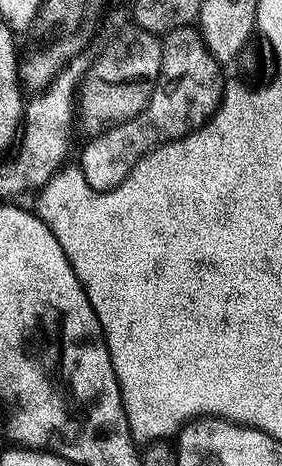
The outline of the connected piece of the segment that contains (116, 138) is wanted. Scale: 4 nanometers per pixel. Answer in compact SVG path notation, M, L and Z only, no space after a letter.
M194 27L178 28L166 33L163 40L161 74L149 98L147 108L123 124L104 128L83 148L77 167L85 174L85 182L98 192L108 192L125 182L146 152L158 148L161 142L187 136L202 126L219 109L224 81L219 80L221 65L208 52Z

